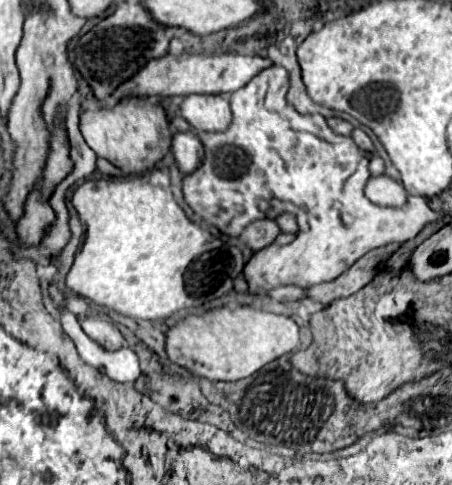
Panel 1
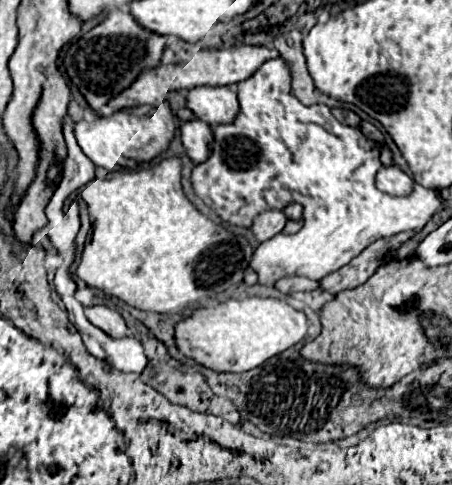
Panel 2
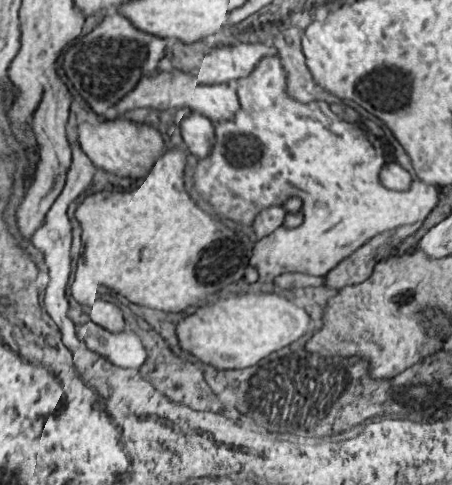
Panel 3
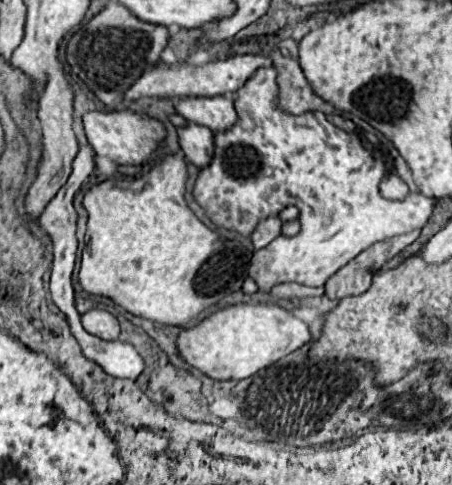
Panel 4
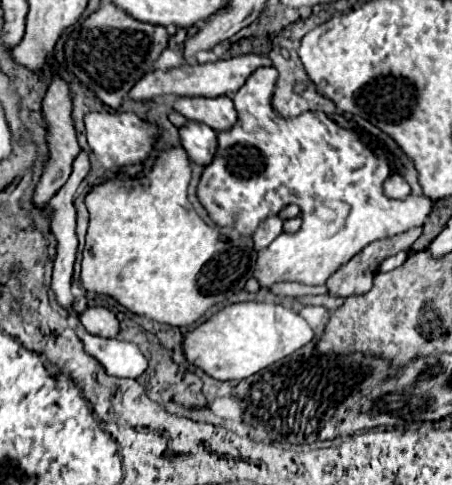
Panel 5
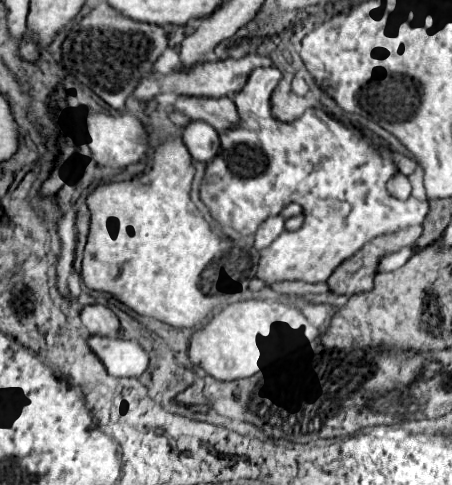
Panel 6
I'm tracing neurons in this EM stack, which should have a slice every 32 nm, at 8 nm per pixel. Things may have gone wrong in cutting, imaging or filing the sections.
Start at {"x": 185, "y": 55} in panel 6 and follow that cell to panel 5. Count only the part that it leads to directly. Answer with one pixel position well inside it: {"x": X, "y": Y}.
{"x": 246, "y": 5}

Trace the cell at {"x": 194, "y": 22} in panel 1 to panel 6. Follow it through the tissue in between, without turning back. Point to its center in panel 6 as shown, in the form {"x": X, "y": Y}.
{"x": 162, "y": 0}

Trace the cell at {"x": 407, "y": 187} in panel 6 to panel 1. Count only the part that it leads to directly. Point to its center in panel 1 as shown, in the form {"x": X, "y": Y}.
{"x": 381, "y": 190}

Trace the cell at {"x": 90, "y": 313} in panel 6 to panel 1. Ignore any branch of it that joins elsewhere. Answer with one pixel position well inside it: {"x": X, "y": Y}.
{"x": 108, "y": 336}

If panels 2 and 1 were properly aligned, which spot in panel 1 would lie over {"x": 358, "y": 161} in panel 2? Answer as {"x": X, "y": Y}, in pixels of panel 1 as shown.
{"x": 352, "y": 169}

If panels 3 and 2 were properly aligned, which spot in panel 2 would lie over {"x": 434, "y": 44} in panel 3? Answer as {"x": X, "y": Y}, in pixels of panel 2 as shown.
{"x": 436, "y": 47}

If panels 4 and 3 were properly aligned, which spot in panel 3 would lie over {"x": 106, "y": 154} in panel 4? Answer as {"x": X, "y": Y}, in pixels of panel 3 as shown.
{"x": 102, "y": 165}

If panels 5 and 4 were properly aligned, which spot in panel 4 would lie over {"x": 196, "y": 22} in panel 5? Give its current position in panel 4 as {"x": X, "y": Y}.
{"x": 196, "y": 22}

